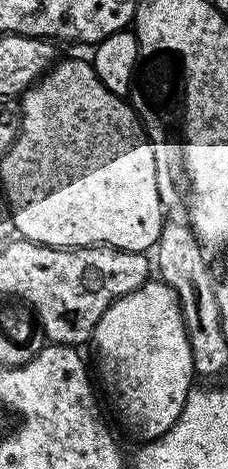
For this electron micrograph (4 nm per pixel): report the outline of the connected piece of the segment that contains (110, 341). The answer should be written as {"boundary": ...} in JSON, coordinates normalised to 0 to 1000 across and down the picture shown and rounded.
{"boundary":[[[654,599],[618,606],[596,620],[570,620],[535,635],[500,640],[421,687],[395,740],[421,746],[412,791],[430,802],[434,823],[447,834],[456,823],[456,834],[474,840],[531,906],[553,917],[583,919],[614,940],[662,940],[732,923],[785,889],[829,834],[851,825],[833,727],[807,699],[789,644],[754,616],[711,599]]]}

